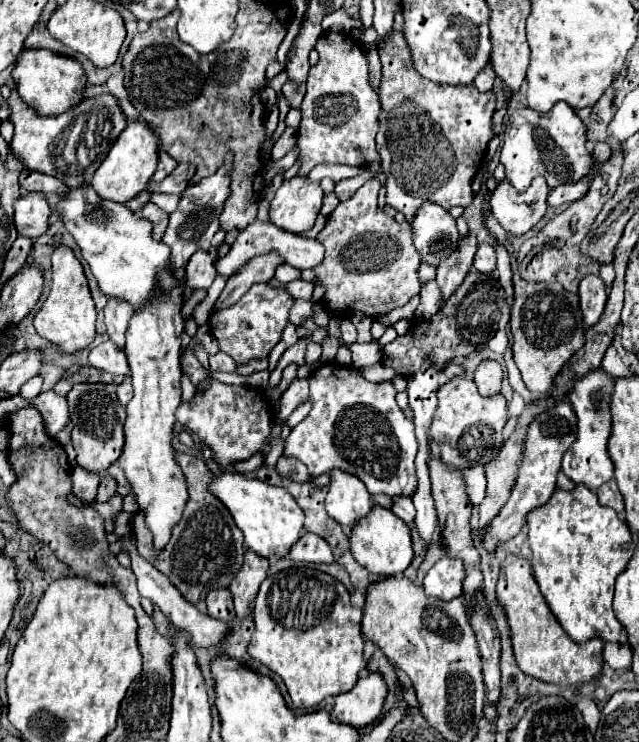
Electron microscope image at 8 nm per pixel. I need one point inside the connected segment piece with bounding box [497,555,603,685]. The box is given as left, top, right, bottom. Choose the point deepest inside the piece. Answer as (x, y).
(543, 650)

